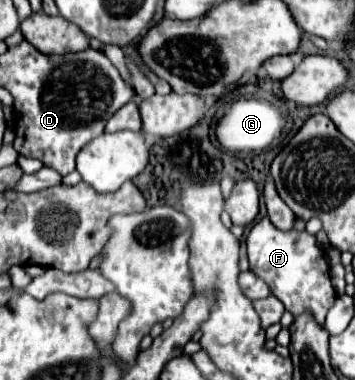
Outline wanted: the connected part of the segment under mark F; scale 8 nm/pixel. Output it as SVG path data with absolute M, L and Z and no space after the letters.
M265 217L247 235L247 253L251 271L269 283L271 293L285 305L287 311L299 315L301 311L311 311L319 323L325 321L325 313L335 301L335 291L329 277L329 265L325 261L323 249L315 243L315 237L307 231L277 231L273 223Z

